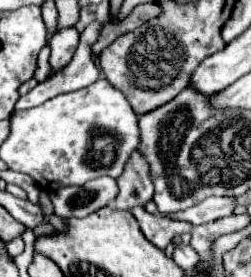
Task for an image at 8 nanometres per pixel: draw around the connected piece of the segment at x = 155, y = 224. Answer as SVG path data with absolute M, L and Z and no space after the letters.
M134 207L132 213L134 213L144 237L150 243L154 243L158 249L166 249L166 245L170 245L172 233L190 233L190 229L192 229L192 225L186 221L176 221L162 213L150 215L144 207Z

